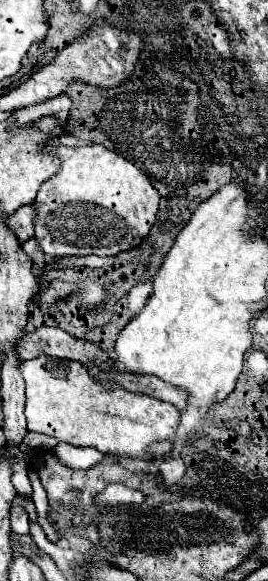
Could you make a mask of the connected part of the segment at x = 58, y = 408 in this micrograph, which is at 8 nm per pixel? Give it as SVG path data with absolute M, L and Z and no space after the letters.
M41 354L21 362L19 370L27 386L25 416L31 432L41 432L73 446L93 446L103 454L125 458L149 458L147 450L153 442L175 438L179 410L173 404L133 394L119 386L105 390L79 362Z

